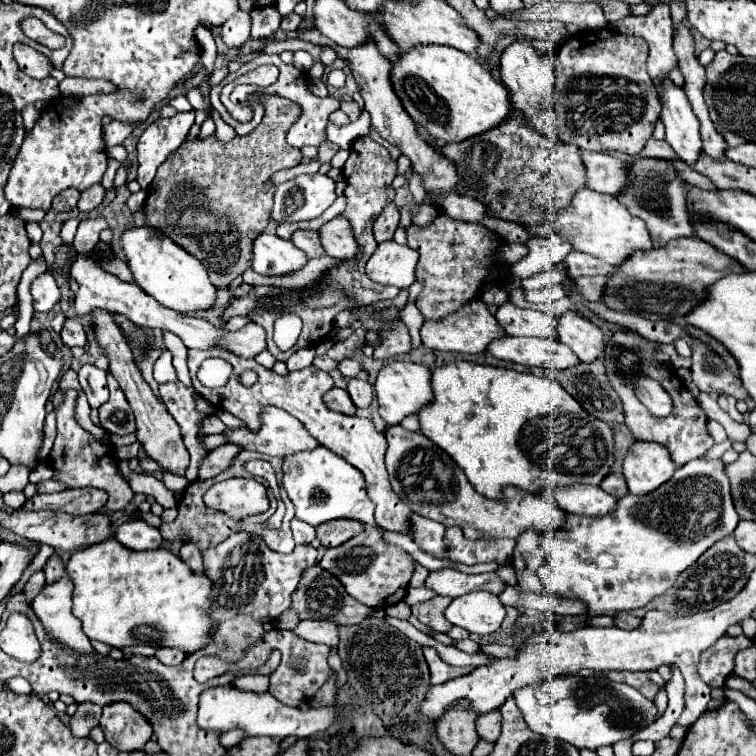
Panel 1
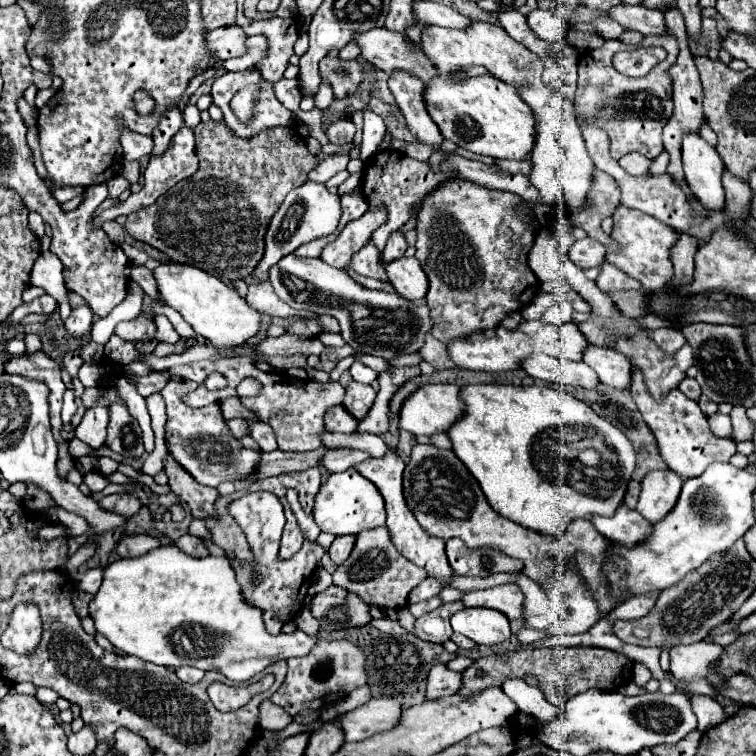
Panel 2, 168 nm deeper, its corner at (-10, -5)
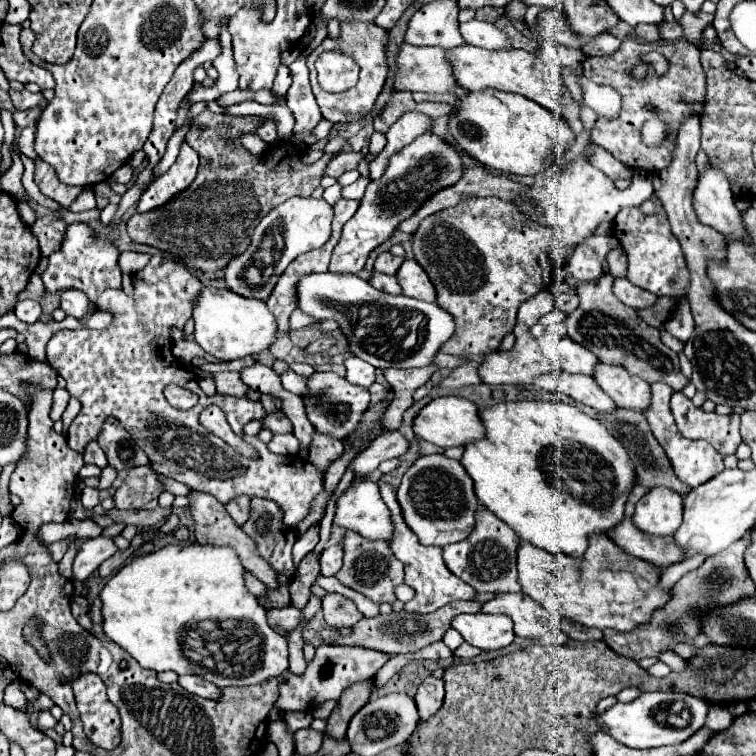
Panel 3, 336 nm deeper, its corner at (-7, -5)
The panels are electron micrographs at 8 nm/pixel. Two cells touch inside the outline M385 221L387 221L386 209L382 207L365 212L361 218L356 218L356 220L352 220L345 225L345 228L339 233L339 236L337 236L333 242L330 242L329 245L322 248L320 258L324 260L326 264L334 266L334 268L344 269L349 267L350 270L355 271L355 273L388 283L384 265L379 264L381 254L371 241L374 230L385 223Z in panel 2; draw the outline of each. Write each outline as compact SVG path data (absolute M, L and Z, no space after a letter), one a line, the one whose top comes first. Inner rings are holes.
M382 207L365 212L361 218L345 225L339 236L322 248L320 258L334 268L348 268L351 257L371 241L374 230L385 221L386 209Z
M372 241L368 242L355 252L351 257L349 268L355 273L362 274L365 277L376 278L381 282L388 283L388 277L385 273L384 265L379 264L380 252Z

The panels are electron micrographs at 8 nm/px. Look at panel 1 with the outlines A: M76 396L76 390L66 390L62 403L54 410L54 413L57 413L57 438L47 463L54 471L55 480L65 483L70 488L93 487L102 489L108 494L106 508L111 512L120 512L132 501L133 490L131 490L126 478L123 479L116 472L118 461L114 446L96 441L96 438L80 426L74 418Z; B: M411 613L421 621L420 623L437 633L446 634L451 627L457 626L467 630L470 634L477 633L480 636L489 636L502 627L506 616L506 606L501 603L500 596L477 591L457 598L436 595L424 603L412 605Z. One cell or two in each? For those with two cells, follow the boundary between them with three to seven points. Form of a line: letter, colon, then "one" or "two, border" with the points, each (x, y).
A: one
B: two, border (452, 598), (443, 609), (443, 616), (454, 625)

